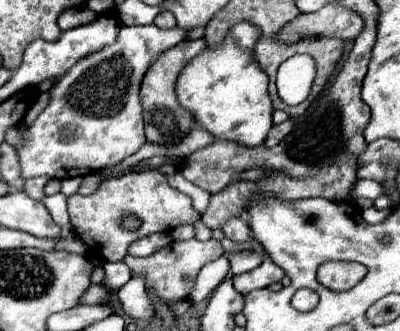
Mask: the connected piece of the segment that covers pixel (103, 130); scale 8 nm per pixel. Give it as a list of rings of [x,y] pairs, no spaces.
[[[122,26],[116,42],[104,46],[102,50],[88,54],[82,62],[76,62],[66,74],[56,78],[56,82],[48,90],[48,106],[38,114],[38,118],[22,132],[24,142],[16,146],[16,154],[22,168],[22,178],[48,176],[48,178],[74,178],[86,176],[90,172],[100,172],[108,166],[120,164],[124,158],[136,154],[136,150],[146,142],[144,136],[144,120],[142,106],[138,98],[142,76],[148,66],[162,54],[164,50],[176,46],[188,36],[188,30],[176,26],[176,30],[158,30],[158,26]]]

